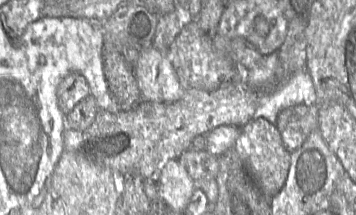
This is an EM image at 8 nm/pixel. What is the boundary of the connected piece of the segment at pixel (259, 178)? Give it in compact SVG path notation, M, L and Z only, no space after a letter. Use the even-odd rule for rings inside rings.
M252 119L240 128L234 148L256 186L269 199L273 198L284 186L290 167L290 154L284 148L276 125L265 119Z

